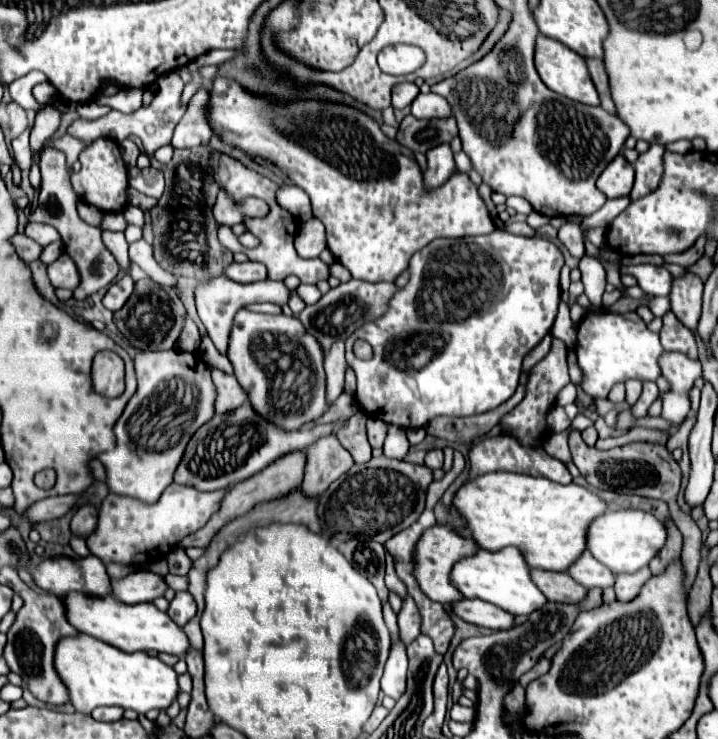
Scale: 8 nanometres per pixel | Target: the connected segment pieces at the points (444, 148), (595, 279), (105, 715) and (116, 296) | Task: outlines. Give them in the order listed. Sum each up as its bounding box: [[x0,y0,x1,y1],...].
[[425,144,455,188],[579,256,607,306],[93,706,123,722],[103,276,133,312]]

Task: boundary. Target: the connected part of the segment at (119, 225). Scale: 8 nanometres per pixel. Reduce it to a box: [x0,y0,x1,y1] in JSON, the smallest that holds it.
[101,212,127,232]

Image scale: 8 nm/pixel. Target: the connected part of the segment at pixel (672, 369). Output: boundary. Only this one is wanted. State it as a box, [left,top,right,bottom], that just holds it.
[659,352,701,426]

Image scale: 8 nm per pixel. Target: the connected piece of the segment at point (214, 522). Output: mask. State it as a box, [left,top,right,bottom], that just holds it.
[181,452,307,548]

